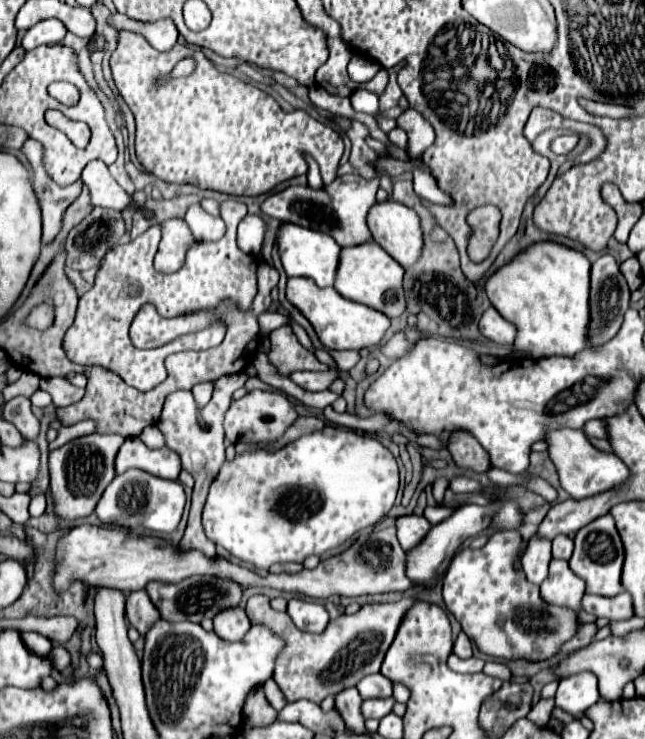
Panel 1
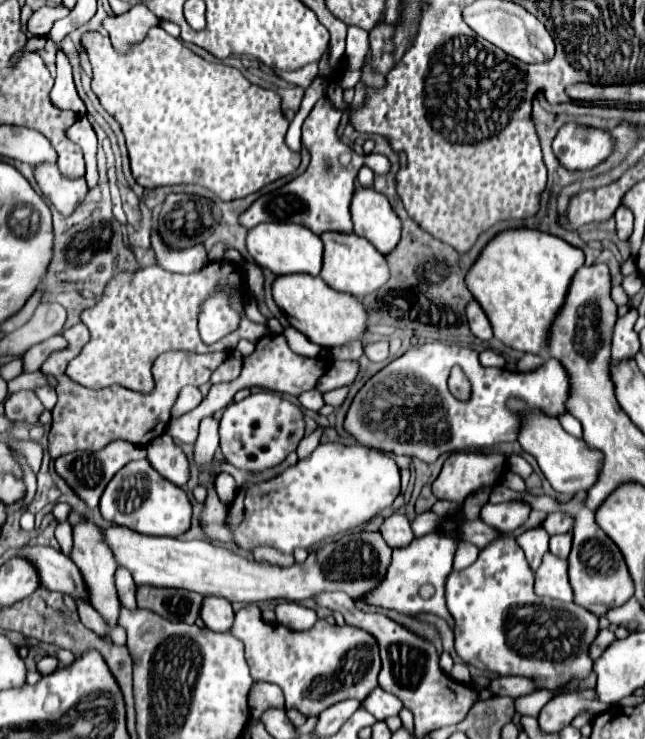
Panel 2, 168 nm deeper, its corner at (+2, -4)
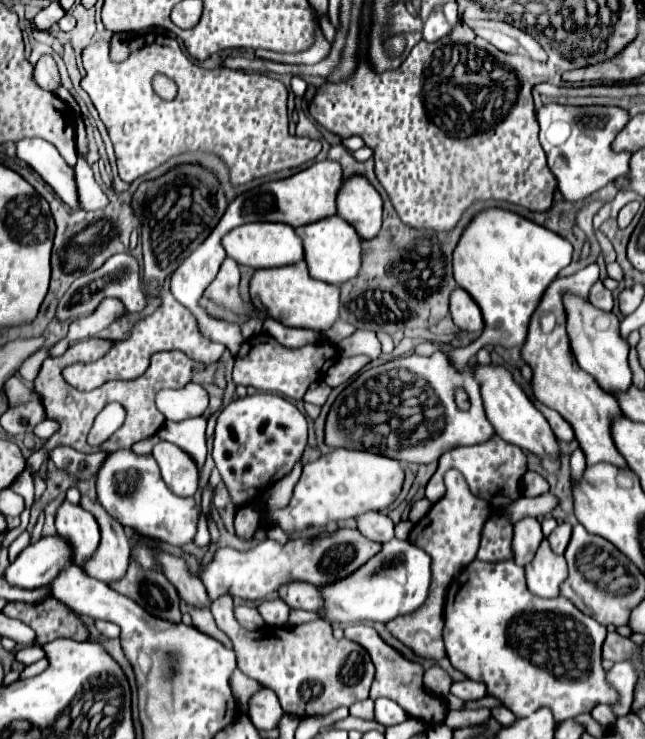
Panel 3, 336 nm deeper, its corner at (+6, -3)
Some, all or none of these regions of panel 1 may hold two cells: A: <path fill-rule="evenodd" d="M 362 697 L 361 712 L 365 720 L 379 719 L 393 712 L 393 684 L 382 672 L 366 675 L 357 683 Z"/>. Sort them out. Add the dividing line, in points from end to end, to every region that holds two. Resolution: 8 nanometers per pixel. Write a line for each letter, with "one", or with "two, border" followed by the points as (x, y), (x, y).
A: two, border (392, 698), (378, 697), (363, 700)

